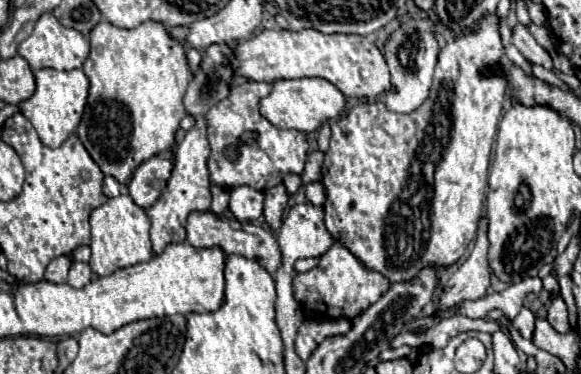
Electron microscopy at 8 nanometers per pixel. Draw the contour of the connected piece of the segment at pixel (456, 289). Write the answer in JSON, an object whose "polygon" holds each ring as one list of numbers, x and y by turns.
{"polygon":[[487,219,479,221,477,241,469,255,469,259,453,273,453,277,447,281,447,287,443,289,443,295,437,303,439,311,451,309,459,305,461,301,475,301,481,299,489,287,491,269,487,265]]}

